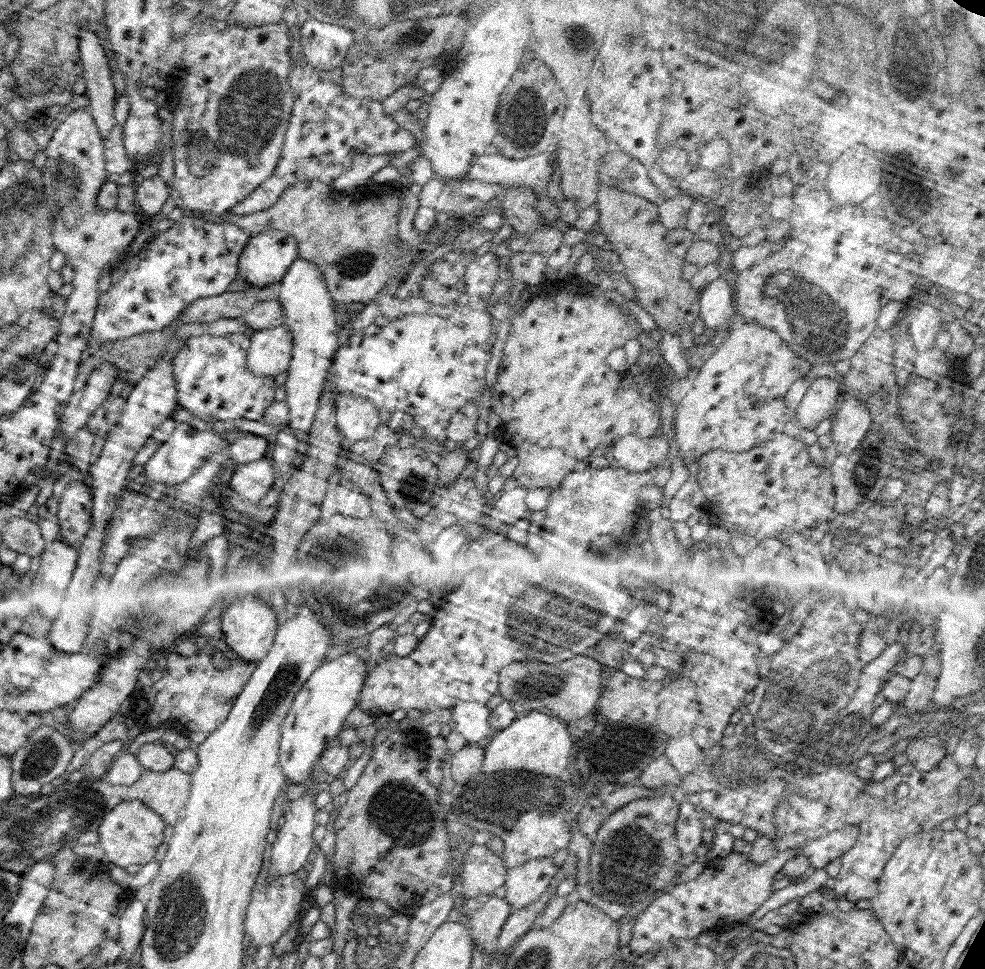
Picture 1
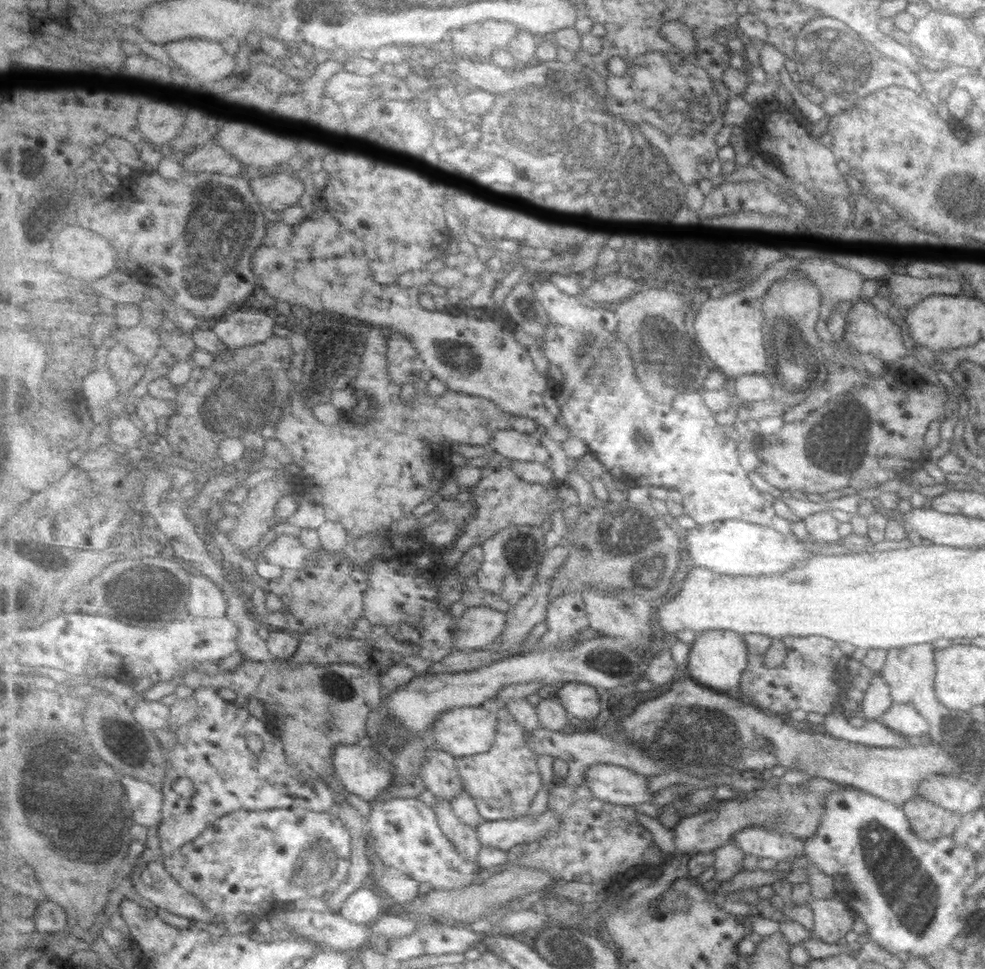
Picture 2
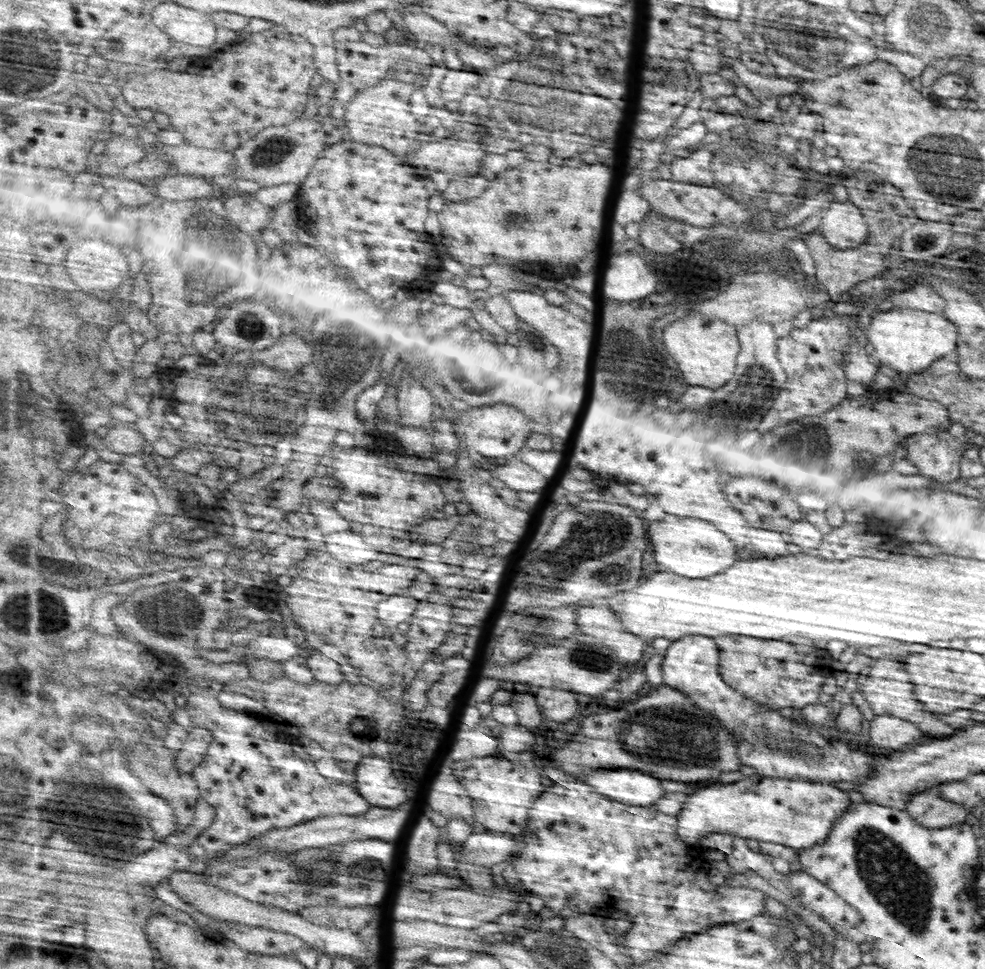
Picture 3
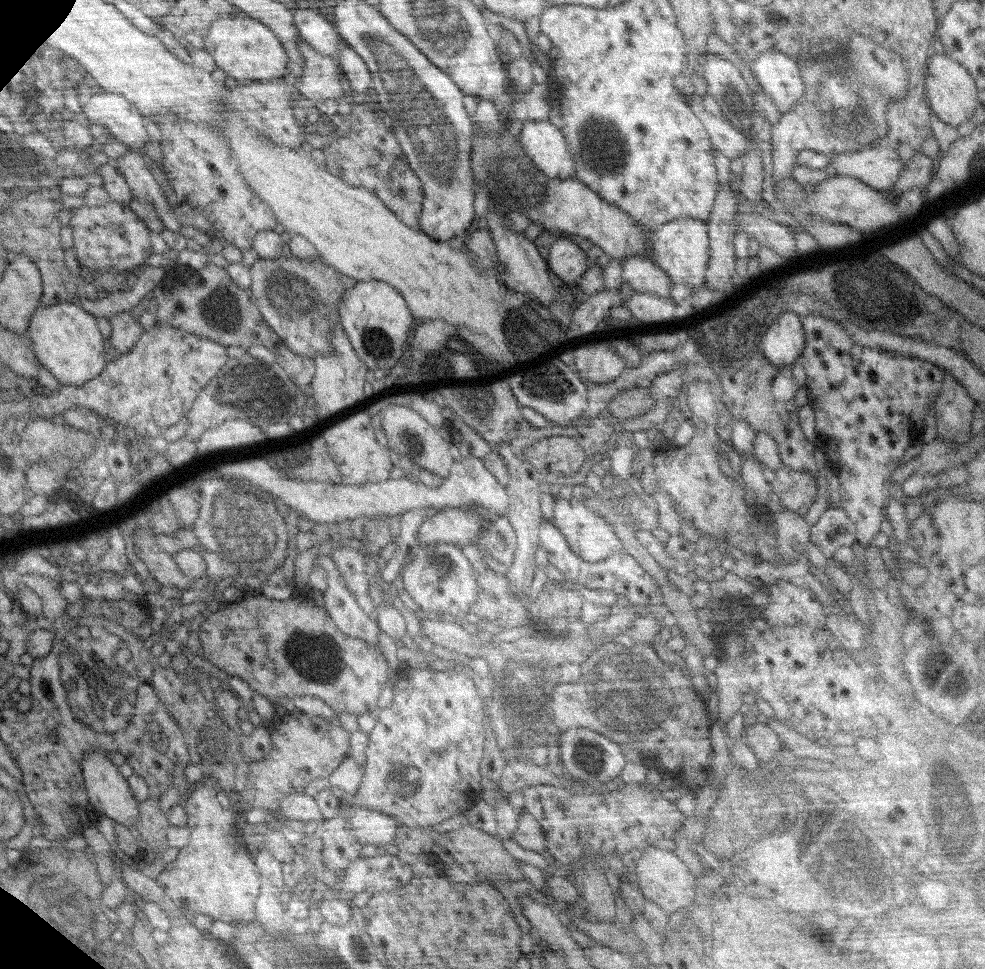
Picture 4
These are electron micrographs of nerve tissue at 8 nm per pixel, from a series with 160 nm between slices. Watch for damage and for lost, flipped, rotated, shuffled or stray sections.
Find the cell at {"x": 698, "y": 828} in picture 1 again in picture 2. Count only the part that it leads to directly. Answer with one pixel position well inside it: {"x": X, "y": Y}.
{"x": 727, "y": 199}

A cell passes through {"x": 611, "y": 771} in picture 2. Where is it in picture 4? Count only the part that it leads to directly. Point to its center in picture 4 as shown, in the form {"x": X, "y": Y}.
{"x": 543, "y": 140}

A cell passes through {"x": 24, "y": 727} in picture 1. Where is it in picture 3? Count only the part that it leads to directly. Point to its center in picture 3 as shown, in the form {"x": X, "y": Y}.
{"x": 930, "y": 809}

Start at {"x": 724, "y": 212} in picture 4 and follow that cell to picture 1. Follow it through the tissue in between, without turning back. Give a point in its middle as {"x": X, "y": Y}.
{"x": 267, "y": 315}

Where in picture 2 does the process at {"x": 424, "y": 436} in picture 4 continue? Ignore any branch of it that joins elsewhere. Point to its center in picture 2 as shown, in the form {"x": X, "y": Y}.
{"x": 514, "y": 444}

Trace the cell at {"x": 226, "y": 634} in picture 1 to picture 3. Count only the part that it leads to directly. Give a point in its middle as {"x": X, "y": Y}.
{"x": 777, "y": 747}

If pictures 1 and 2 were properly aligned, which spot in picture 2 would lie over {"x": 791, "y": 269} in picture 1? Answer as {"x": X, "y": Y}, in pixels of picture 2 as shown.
{"x": 176, "y": 274}

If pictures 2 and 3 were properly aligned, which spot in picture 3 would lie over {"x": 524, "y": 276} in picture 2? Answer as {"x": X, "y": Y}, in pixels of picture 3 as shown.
{"x": 518, "y": 294}

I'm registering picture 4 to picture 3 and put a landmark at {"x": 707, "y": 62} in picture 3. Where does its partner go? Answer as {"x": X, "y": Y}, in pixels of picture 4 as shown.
{"x": 38, "y": 640}

